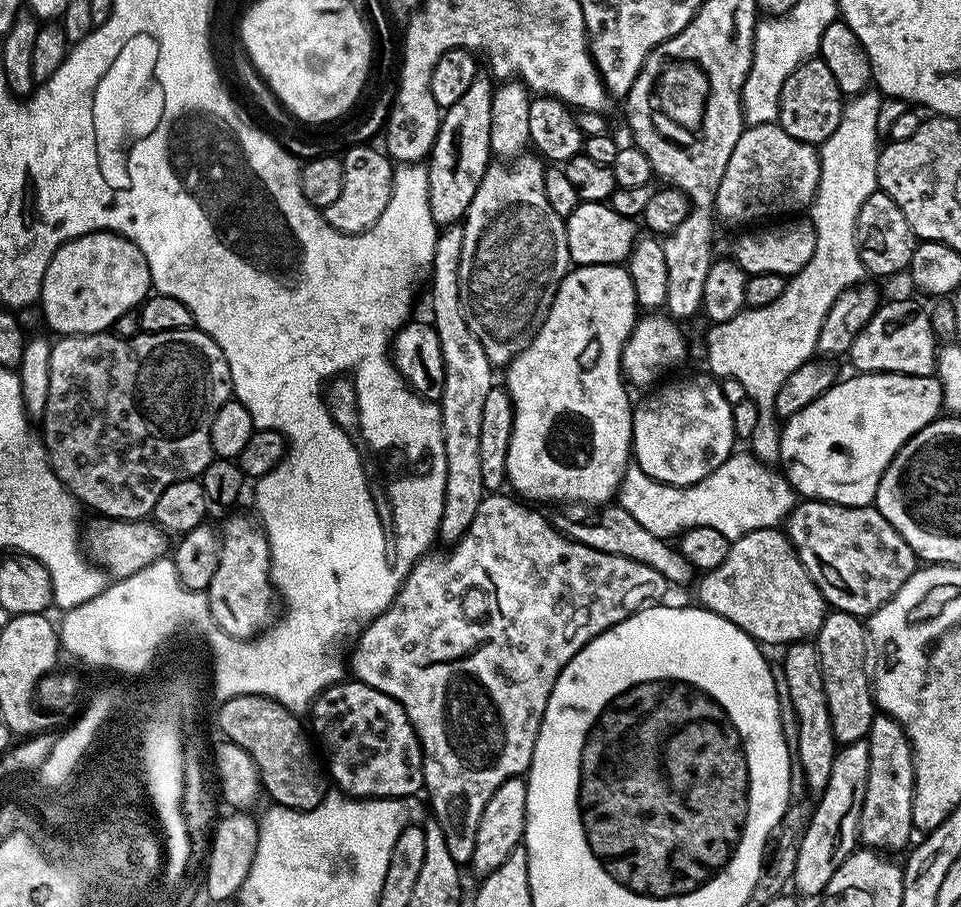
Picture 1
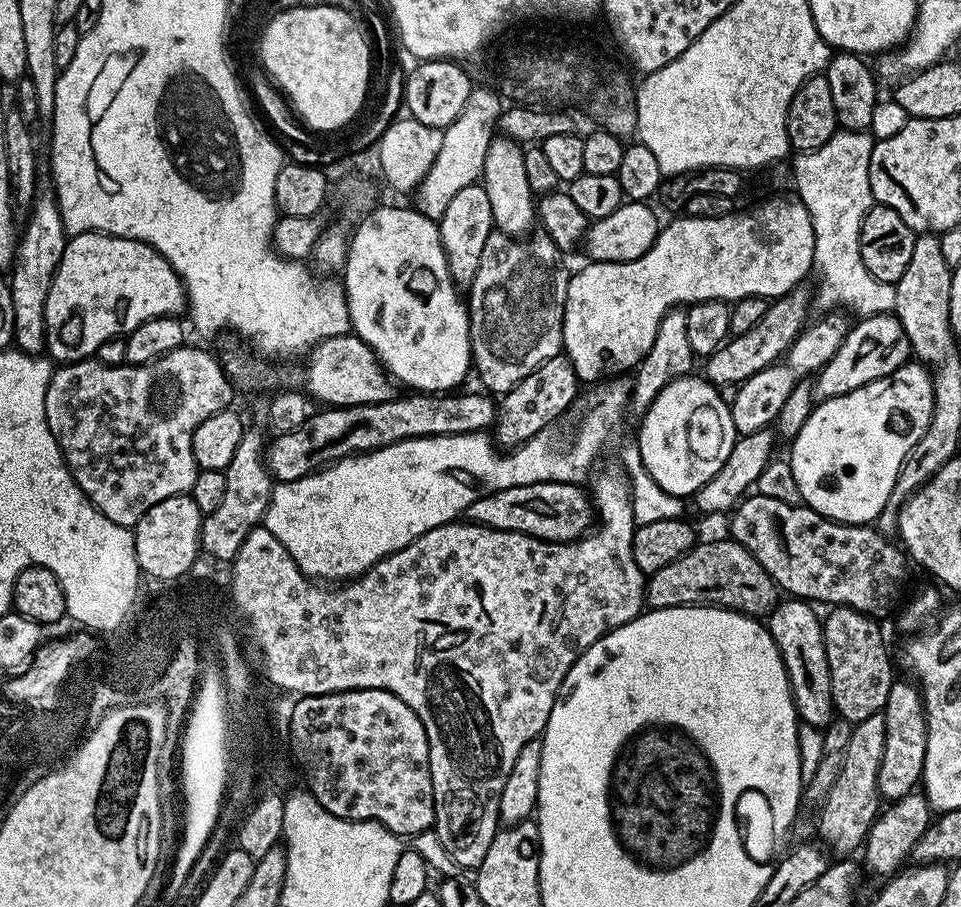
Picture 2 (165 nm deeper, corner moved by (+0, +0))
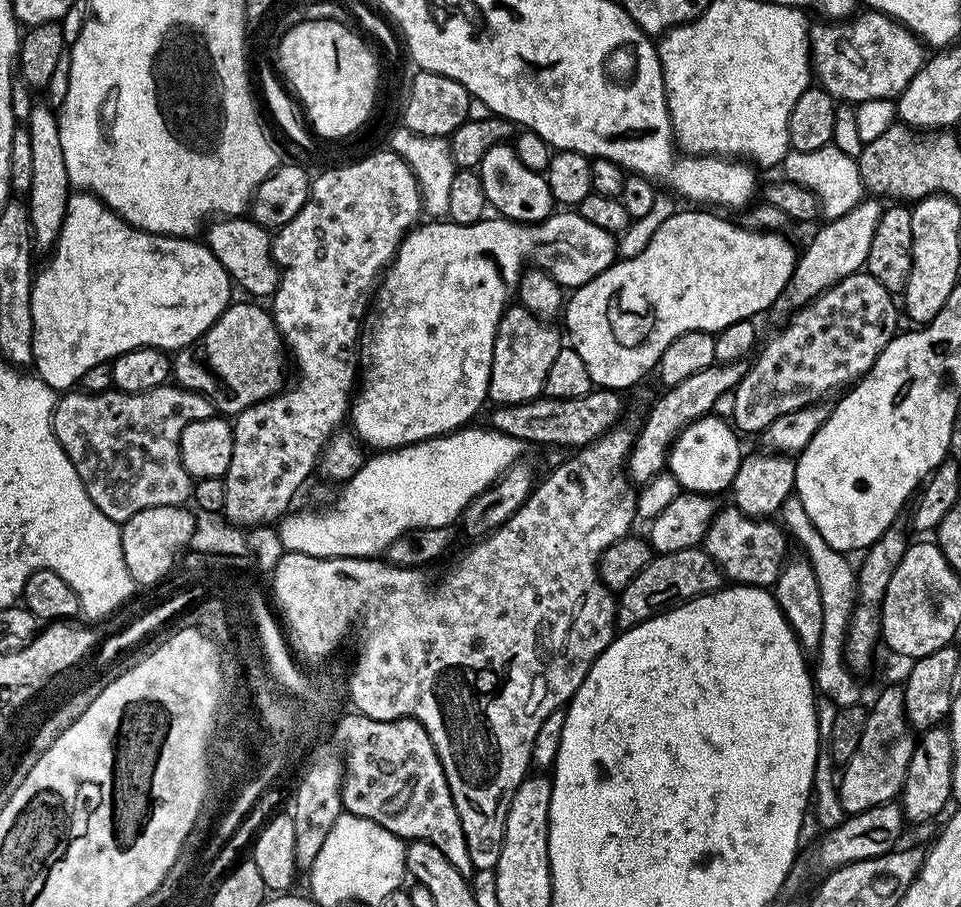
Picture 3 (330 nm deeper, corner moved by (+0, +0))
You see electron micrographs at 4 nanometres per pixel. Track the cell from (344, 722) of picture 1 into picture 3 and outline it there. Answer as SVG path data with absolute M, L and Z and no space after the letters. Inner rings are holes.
M359 714L344 716L336 724L336 732L342 739L348 740L348 753L342 756L343 776L341 778L340 800L343 811L349 816L366 818L378 822L401 840L411 842L421 840L430 842L442 850L446 862L454 866L466 877L473 875L474 869L470 850L466 850L466 838L442 762L434 750L434 742L427 730L414 719L375 721L374 718Z

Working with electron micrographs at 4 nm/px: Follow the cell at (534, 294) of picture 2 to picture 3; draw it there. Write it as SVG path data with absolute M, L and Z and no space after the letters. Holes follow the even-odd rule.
M509 306L502 314L494 338L494 358L488 383L488 400L493 405L521 404L527 400L537 399L544 392L544 383L550 374L550 366L554 366L554 358L558 358L562 347L560 336L551 328L552 326L551 323L541 320L539 316L535 316L523 306Z

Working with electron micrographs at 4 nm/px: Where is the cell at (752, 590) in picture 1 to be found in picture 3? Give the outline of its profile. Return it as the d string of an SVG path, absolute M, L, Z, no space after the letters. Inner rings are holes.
M703 547L653 555L652 561L616 596L616 627L620 630L637 628L652 616L667 612L686 600L705 596L707 592L718 592L721 587L720 567L712 561L710 554L705 552Z

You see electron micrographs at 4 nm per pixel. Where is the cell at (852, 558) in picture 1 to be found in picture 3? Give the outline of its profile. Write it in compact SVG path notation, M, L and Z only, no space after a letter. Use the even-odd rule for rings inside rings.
M721 507L710 522L702 545L704 551L710 554L712 561L720 567L727 579L729 576L729 581L757 586L775 585L780 569L784 567L789 555L790 540L785 529L775 519L757 518L743 507L731 507Z

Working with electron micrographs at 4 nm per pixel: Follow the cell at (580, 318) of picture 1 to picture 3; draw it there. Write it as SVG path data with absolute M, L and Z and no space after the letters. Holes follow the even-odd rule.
M692 210L696 212L673 211L662 226L658 226L654 238L650 238L650 246L642 250L642 254L617 259L616 263L610 265L602 274L590 278L581 288L575 289L567 297L566 307L562 312L562 321L568 327L568 336L571 347L578 350L582 362L586 362L586 370L590 370L590 378L596 386L620 386L616 384L636 384L648 371L655 369L660 363L662 354L678 334L689 332L690 330L702 330L703 332L721 332L726 326L730 326L739 320L750 320L759 317L759 312L764 312L775 305L776 299L785 295L788 279L792 277L792 271L796 268L798 259L798 248L795 248L790 241L780 232L752 232L749 228L740 227L739 223L723 220L720 215L712 210Z

